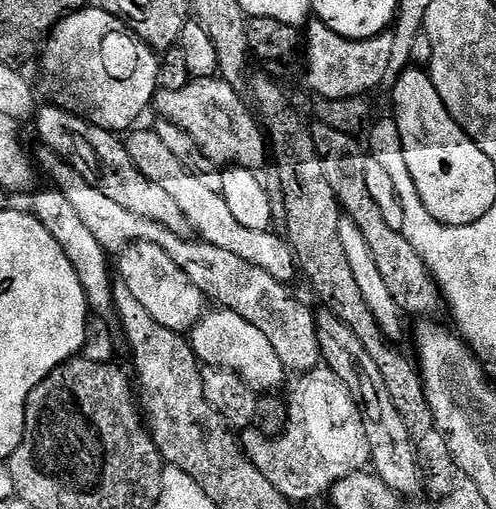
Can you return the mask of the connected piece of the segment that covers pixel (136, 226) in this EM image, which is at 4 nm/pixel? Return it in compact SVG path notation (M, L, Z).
M56 161L52 167L52 175L56 178L55 186L63 191L64 196L78 209L78 217L86 221L86 229L98 237L105 249L112 247L123 248L125 245L138 242L152 242L165 250L178 265L182 272L204 292L209 300L217 299L221 308L228 308L234 313L241 314L257 329L266 333L270 344L281 358L282 365L289 372L303 373L312 370L321 362L320 346L316 336L316 315L304 303L299 303L288 292L289 288L280 280L236 257L234 253L226 253L226 249L218 249L218 245L210 245L196 237L185 237L170 233L166 225L152 221L146 217L138 217L138 213L130 213L130 209L122 209L115 201L110 201L106 193L102 193L80 176L76 168L63 162Z

